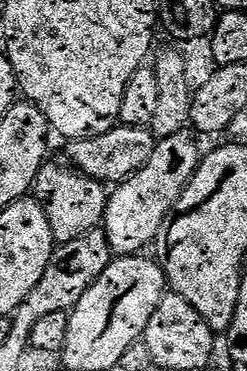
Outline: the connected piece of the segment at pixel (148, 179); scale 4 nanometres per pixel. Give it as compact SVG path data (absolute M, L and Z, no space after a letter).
M190 133L174 134L168 138L158 139L155 143L155 151L153 156L149 156L149 160L140 170L133 176L129 176L125 181L118 183L110 191L107 199L107 207L103 213L103 225L101 227L103 235L107 237L107 244L111 249L112 255L115 256L135 256L154 243L157 232L161 232L161 224L165 224L165 216L169 216L169 212L173 208L173 204L177 204L177 200L181 196L181 192L189 184L189 180L193 176L193 172L199 167L199 159L201 150L191 143Z

